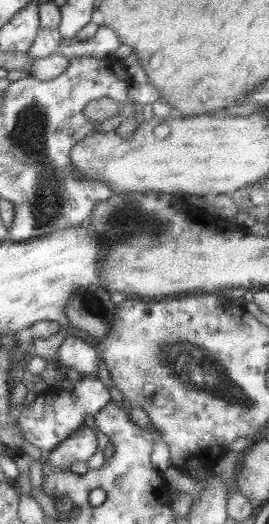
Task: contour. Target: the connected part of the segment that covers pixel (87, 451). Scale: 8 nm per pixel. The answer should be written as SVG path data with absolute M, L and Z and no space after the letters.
M83 425L75 431L67 440L64 440L59 446L48 454L43 453L43 466L51 465L57 470L71 470L75 462L87 462L93 454L97 452L97 428L93 429Z

